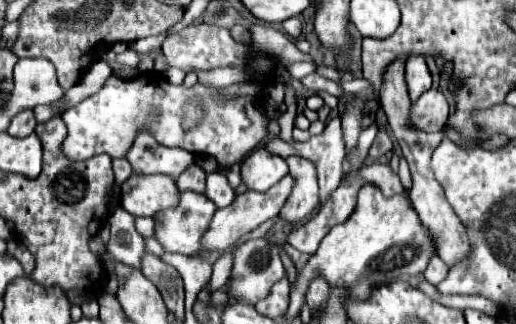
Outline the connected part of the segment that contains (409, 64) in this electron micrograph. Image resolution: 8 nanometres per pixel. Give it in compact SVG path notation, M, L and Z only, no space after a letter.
M410 55L406 61L406 83L410 91L410 99L418 99L432 85L432 75L426 65L424 55Z

